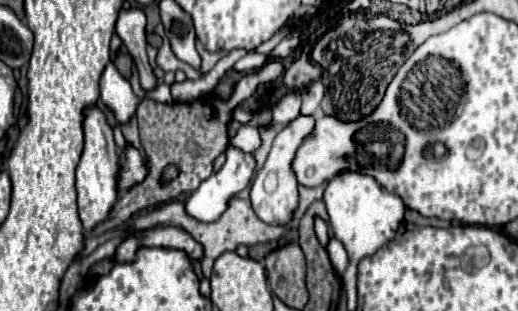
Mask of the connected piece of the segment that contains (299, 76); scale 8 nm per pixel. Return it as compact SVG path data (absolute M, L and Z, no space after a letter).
M303 54L285 72L285 86L287 88L293 88L293 90L299 90L299 88L311 84L313 80L317 80L319 76L321 76L321 66L315 64L309 54Z

